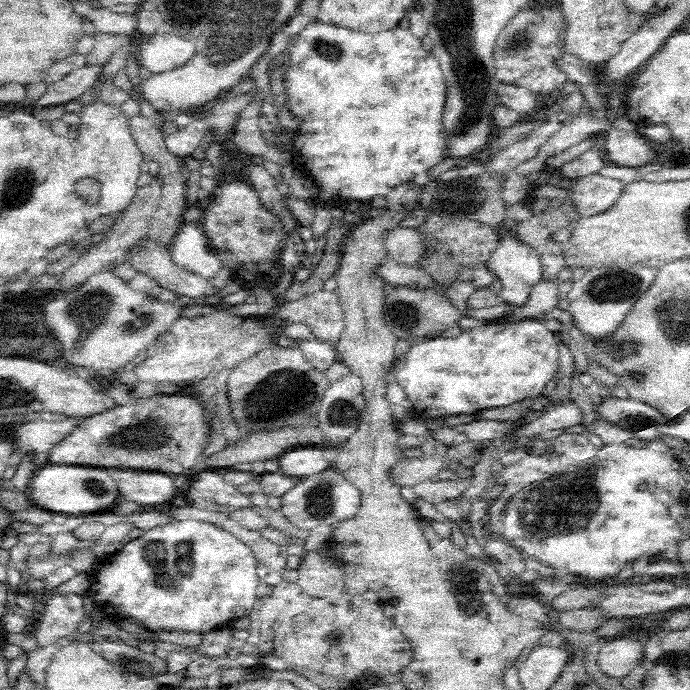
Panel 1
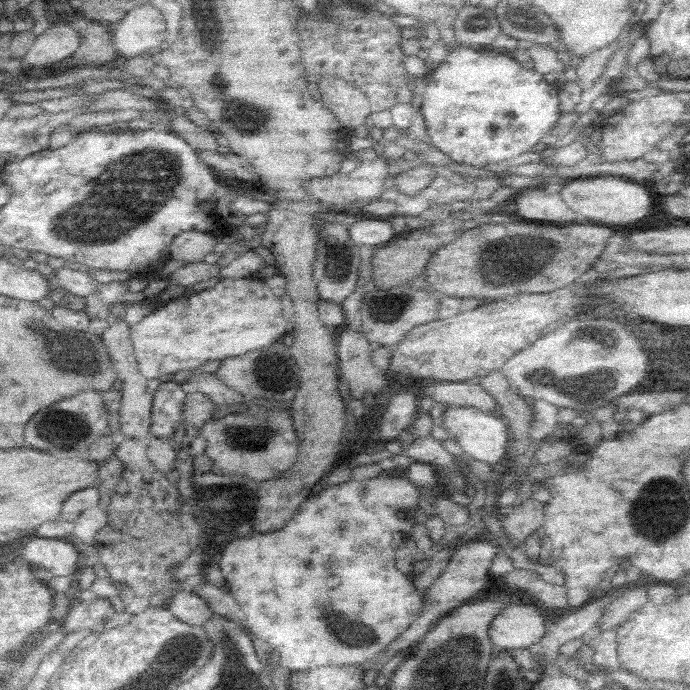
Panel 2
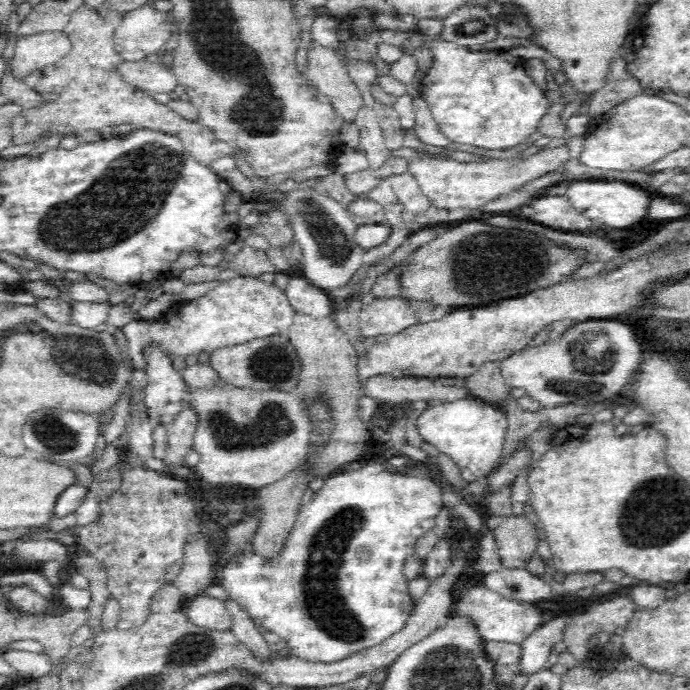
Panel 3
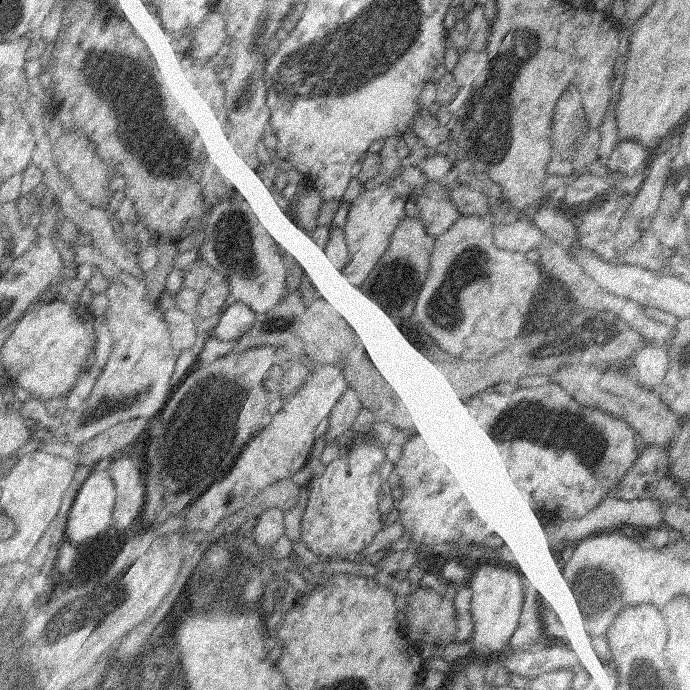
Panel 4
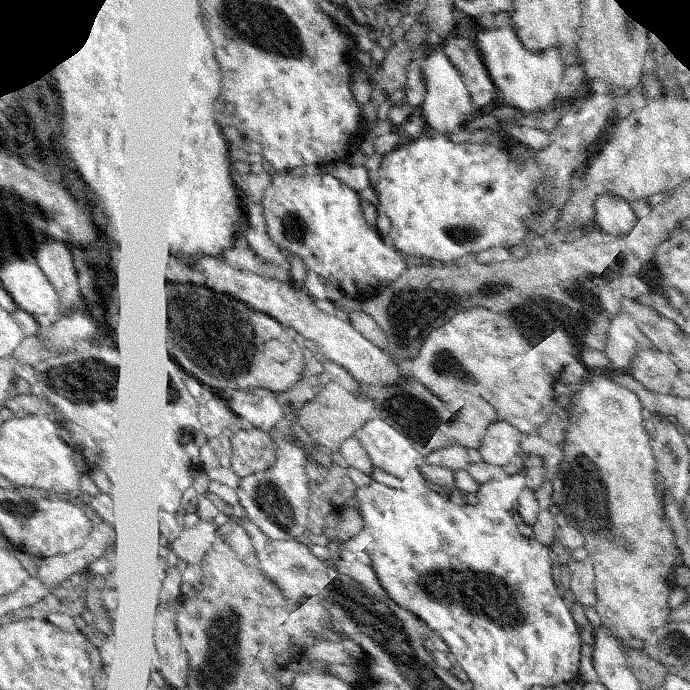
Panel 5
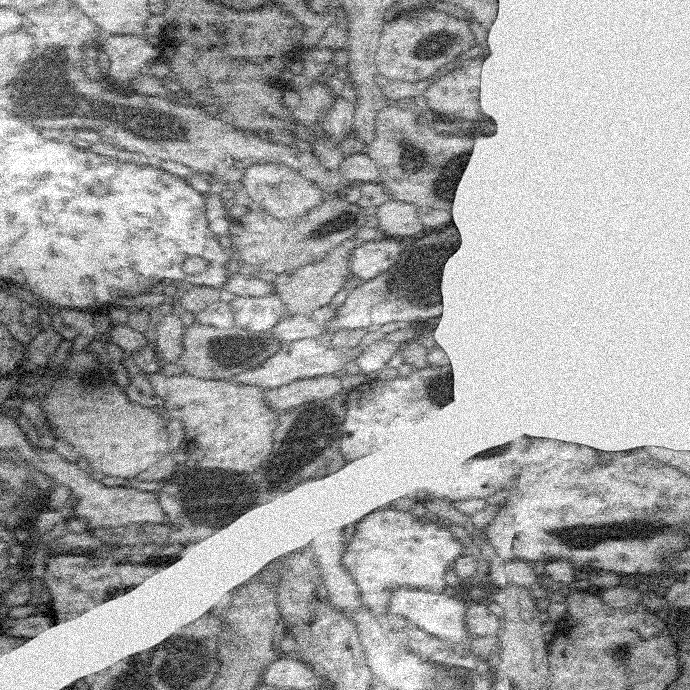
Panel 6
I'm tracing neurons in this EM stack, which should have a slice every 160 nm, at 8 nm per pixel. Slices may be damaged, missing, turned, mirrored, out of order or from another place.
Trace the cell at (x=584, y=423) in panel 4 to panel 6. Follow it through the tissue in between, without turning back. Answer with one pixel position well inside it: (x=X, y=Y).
(x=390, y=548)

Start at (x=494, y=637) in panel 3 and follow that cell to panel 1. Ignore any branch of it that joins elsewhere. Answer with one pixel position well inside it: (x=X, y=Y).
(x=162, y=52)

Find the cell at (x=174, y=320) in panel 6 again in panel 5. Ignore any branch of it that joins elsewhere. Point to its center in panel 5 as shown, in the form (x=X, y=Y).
(x=501, y=443)

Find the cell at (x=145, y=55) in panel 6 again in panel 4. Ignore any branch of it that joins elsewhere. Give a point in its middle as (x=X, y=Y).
(x=185, y=8)

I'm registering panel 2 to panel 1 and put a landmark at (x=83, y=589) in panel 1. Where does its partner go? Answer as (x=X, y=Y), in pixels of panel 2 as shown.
(x=588, y=96)

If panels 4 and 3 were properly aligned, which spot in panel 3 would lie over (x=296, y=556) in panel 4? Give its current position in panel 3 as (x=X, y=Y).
(x=529, y=407)

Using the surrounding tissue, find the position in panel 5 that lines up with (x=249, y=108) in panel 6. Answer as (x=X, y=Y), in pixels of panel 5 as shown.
(x=245, y=586)

